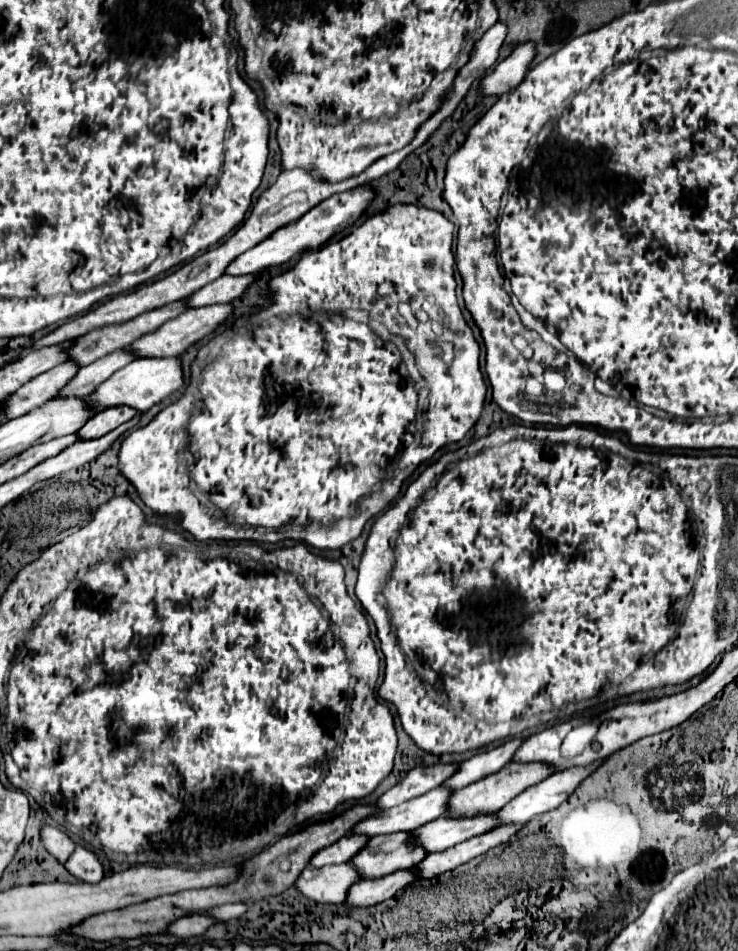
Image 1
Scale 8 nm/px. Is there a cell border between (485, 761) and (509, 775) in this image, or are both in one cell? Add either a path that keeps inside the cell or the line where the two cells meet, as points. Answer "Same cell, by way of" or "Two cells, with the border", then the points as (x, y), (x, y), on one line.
Two cells, with the border (454, 791), (465, 788), (475, 781), (481, 780), (484, 776), (488, 776), (488, 774), (498, 772), (508, 762), (513, 761)

